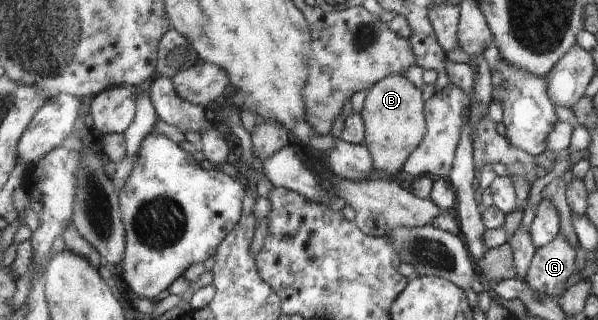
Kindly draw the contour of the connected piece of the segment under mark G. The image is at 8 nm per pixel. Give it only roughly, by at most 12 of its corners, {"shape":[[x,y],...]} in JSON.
{"shape":[[559,232],[535,250],[523,282],[559,300],[576,278],[577,248]]}

